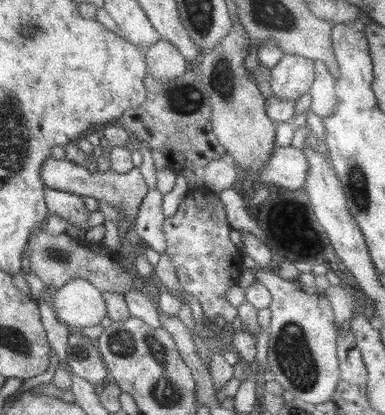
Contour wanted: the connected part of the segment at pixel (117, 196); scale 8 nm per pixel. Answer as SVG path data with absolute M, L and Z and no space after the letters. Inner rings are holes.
M48 158L43 161L43 167L41 167L41 181L47 188L95 198L97 201L106 201L121 213L120 218L125 227L134 229L133 223L137 217L139 206L149 191L147 183L139 171L140 168L135 167L127 173L117 173L109 169L103 173L97 171L91 174L86 169L86 165L75 164L67 159Z

